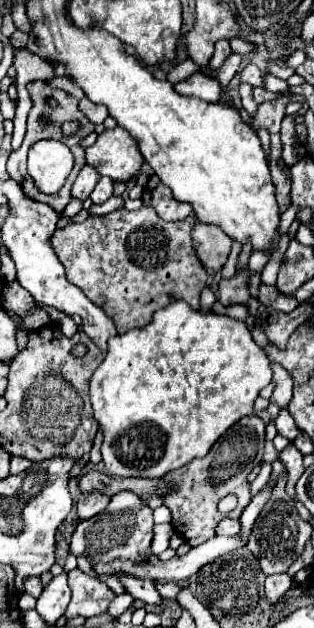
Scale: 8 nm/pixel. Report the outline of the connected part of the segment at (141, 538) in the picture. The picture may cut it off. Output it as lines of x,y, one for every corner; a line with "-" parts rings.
123,491
123,493
117,493
111,497
107,509
101,515
81,521
77,525
77,529
71,537
69,551
75,557
83,555
95,563
101,563
101,561
107,563
117,557
133,559
139,563
139,561
145,561
139,555
149,549
151,539
153,539
153,511
147,507
147,503
143,503
141,497
137,497
135,493
129,493
129,491

